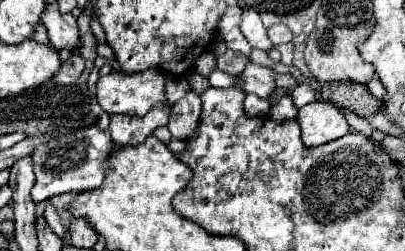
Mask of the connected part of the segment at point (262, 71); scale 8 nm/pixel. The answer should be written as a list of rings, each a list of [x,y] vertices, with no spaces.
[[[249,63],[245,73],[239,75],[243,79],[243,91],[245,93],[255,93],[261,99],[269,99],[269,95],[277,89],[275,85],[275,71],[271,67],[261,67],[255,63]]]

